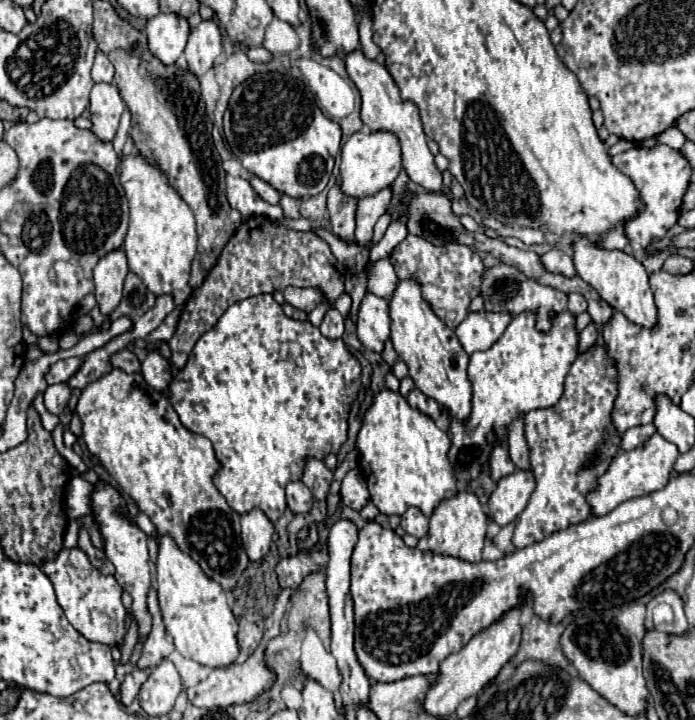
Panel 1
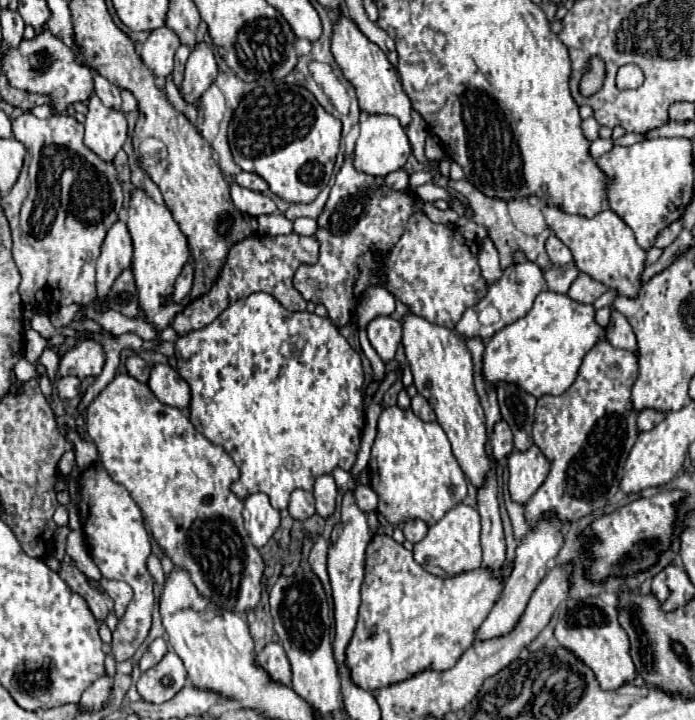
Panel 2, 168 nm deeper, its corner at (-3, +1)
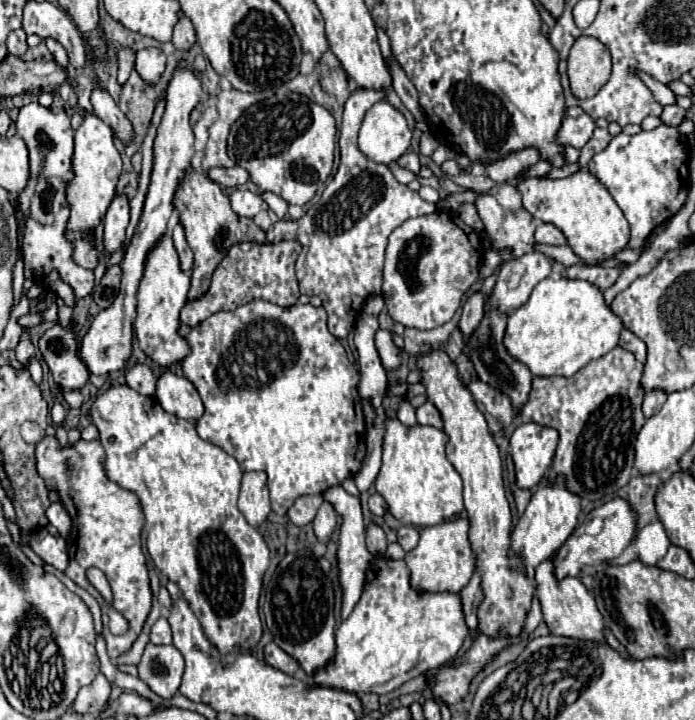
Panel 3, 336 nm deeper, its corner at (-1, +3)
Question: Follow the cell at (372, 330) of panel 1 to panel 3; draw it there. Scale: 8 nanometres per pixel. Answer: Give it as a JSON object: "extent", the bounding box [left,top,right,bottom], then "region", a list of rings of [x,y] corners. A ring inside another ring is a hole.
{"extent":[375,328,401,370],"region":[[[379,328],[377,334],[375,334],[375,346],[377,346],[377,352],[381,356],[381,362],[387,370],[393,370],[401,364],[401,356],[399,356],[399,350],[393,342],[393,332],[391,330],[383,330]]]}

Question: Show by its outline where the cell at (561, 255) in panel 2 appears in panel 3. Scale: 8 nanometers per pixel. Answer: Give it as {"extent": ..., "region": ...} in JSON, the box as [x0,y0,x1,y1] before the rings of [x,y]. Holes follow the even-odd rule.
{"extent":[535,224,567,246],"region":[[[539,224],[535,232],[535,240],[539,244],[551,244],[551,246],[565,246],[567,240],[561,230],[557,230],[553,224]]]}

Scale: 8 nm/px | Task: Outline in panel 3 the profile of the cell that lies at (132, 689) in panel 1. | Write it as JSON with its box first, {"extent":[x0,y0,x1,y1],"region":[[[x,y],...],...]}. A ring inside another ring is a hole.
{"extent":[151,618,171,644],"region":[[[159,618],[151,628],[151,644],[171,644],[171,628],[167,618]]]}

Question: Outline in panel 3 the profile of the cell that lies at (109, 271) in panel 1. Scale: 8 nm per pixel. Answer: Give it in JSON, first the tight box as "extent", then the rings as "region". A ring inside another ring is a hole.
{"extent":[103,196,129,256],"region":[[[115,196],[105,214],[103,246],[109,256],[125,246],[127,224],[129,224],[129,200],[125,196]]]}

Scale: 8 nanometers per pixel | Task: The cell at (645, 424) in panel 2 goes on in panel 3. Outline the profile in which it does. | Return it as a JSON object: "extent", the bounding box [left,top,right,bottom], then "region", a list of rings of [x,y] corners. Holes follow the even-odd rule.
{"extent":[643,390,667,418],"region":[[[661,390],[647,392],[645,400],[643,400],[643,416],[651,418],[653,414],[657,414],[657,410],[661,410],[661,406],[665,404],[665,398],[667,398],[667,394]]]}

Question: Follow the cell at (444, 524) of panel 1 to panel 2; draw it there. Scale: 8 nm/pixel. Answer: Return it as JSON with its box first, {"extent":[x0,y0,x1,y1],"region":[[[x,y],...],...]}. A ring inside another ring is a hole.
{"extent":[413,504,481,578],"region":[[[459,504],[453,510],[449,510],[435,526],[429,528],[427,536],[415,544],[413,556],[415,562],[421,564],[429,574],[435,574],[439,578],[451,578],[461,572],[477,570],[481,564],[481,544],[479,544],[479,532],[481,532],[481,518],[479,512],[471,506]]]}

